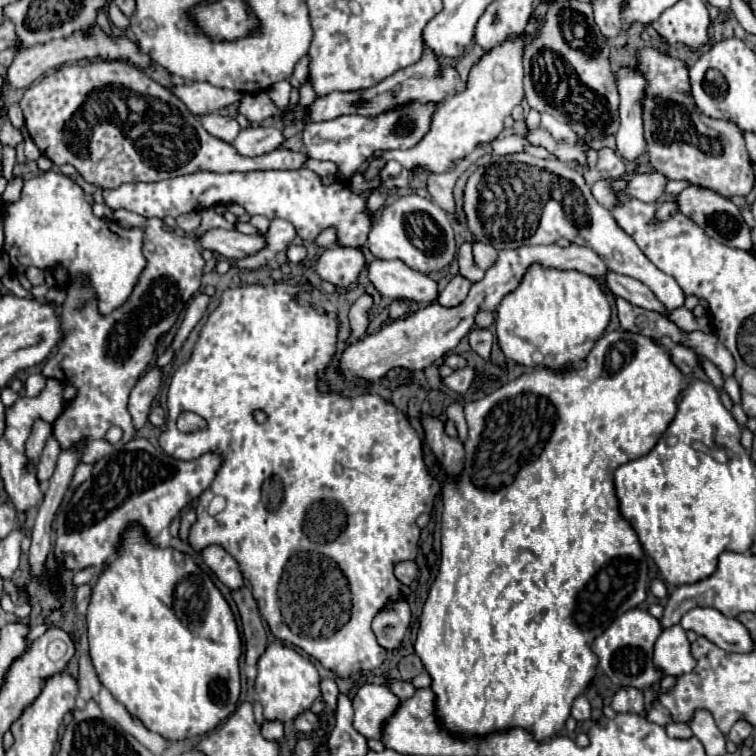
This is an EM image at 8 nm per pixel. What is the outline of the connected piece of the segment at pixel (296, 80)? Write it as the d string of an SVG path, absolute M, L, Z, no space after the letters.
M302 57L298 63L296 63L296 67L294 67L294 71L292 71L292 75L290 75L290 85L292 87L296 87L296 89L300 89L306 81L308 81L308 57Z

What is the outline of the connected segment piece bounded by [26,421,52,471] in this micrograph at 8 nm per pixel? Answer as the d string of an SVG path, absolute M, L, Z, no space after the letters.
M36 421L34 427L32 427L32 433L26 441L26 457L28 457L28 469L36 469L38 465L38 459L42 455L42 449L44 449L44 443L48 439L48 435L52 433L52 425L48 425L46 421Z

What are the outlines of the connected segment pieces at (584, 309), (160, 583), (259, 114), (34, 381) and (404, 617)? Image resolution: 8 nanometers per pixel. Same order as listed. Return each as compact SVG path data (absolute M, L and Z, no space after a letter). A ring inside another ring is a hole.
M534 265L524 275L520 287L502 299L496 311L496 337L502 353L514 363L524 367L544 367L560 373L568 367L582 369L586 365L586 357L606 331L608 321L610 321L610 303L600 285L590 275L582 275L578 271L554 271ZM536 353L542 353L544 361L534 361Z
M138 525L128 527L122 539L122 555L110 561L108 569L92 587L88 641L100 683L134 719L168 741L204 735L236 709L240 695L238 659L242 641L230 605L188 555L170 547L152 547Z
M266 91L258 93L242 93L238 113L242 113L250 123L260 123L268 117L278 115L278 107L270 101Z
M32 373L26 381L24 381L24 395L26 397L36 397L46 385L46 377L40 373Z
M400 599L395 602L394 607L388 611L380 611L374 617L372 629L374 635L378 639L378 643L392 651L396 647L400 647L404 633L407 632L411 623L411 610L408 602L405 599Z

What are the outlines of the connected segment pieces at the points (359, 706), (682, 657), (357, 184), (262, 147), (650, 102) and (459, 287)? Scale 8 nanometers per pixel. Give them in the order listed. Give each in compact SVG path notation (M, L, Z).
M364 685L354 697L354 729L366 739L380 739L384 723L400 707L400 699L384 685Z
M680 625L662 629L654 645L654 661L664 671L664 675L682 675L690 673L696 665L690 649L686 631Z
M358 173L358 175L354 175L354 177L350 179L350 183L352 183L354 191L370 191L370 189L374 189L374 187L378 187L378 185L380 185L380 179L364 181L364 177Z
M248 127L238 133L238 137L234 139L234 147L246 157L256 157L280 149L284 141L284 133L276 127Z
M656 49L638 51L636 65L648 79L644 105L644 137L648 143L650 165L668 179L686 179L694 185L708 187L722 197L748 195L754 185L750 155L740 129L724 119L710 119L694 107L686 65Z
M454 275L446 285L446 289L438 295L438 303L444 307L454 307L462 303L462 299L466 299L468 289L470 289L470 281L462 275Z

